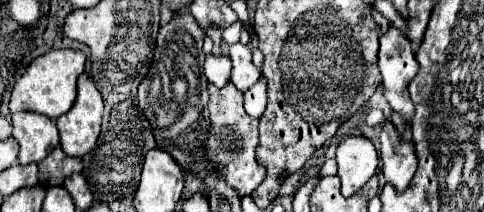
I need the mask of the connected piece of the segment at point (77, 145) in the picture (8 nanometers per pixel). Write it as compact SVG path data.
M83 73L79 77L79 83L77 83L77 99L75 99L75 105L71 107L69 113L65 113L65 115L61 115L61 117L55 119L57 129L59 129L59 135L61 135L61 149L67 155L73 155L73 153L85 153L87 155L95 147L97 137L101 133L101 115L103 115L103 99L101 99L101 93L93 85L93 81Z

